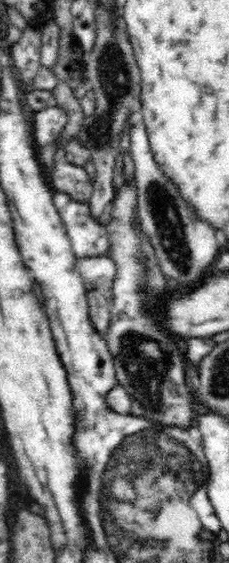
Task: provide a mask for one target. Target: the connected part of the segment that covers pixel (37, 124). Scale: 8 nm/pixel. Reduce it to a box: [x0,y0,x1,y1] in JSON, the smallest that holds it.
[31,104,68,147]

